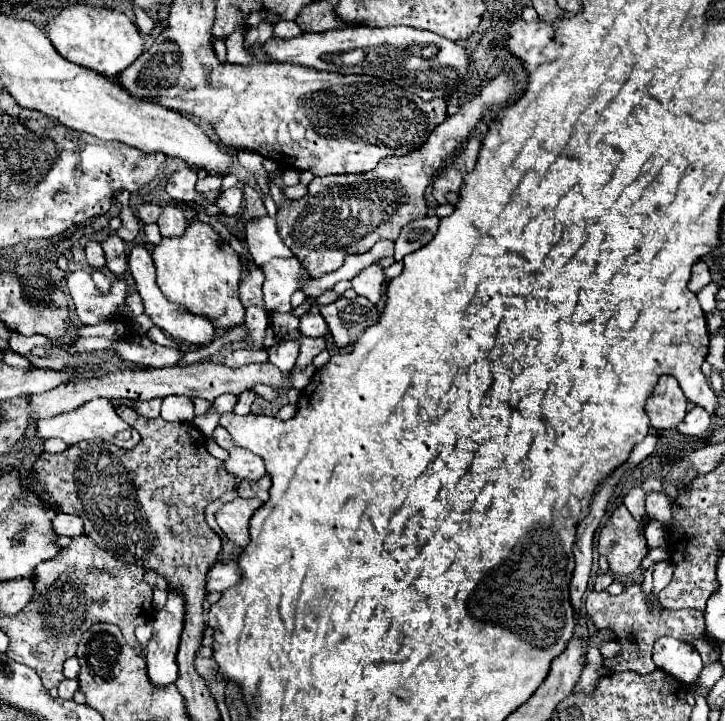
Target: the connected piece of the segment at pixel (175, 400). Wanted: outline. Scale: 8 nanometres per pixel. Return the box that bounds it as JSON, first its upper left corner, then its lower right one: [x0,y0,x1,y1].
[160,396,194,422]

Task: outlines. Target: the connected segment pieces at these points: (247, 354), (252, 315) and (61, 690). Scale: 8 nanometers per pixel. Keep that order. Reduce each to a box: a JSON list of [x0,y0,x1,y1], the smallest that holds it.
[[224,350,268,368],[244,306,268,342],[58,678,78,700]]

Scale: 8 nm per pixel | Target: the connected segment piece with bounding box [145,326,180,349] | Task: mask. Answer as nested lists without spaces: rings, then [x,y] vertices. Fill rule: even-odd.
[[[153,326],[151,329],[149,329],[145,335],[148,336],[148,338],[150,338],[150,340],[152,340],[154,343],[166,347],[180,349],[179,344],[173,339],[167,338],[162,330],[157,326]]]

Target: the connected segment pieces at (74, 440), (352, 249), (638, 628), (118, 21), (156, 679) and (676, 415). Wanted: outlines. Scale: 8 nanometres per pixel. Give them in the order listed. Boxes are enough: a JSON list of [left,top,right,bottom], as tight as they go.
[[36,398,140,450],[238,72,518,278],[586,582,704,676],[46,4,144,78],[146,594,184,686],[646,376,688,430]]

